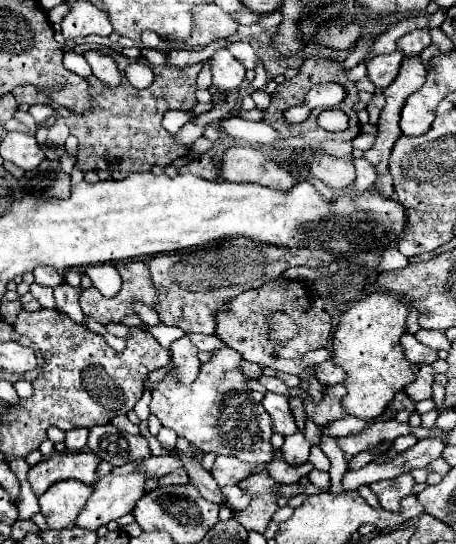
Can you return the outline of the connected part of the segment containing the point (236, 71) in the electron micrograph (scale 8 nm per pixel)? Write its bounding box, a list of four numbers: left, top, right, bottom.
[209,48,245,90]

